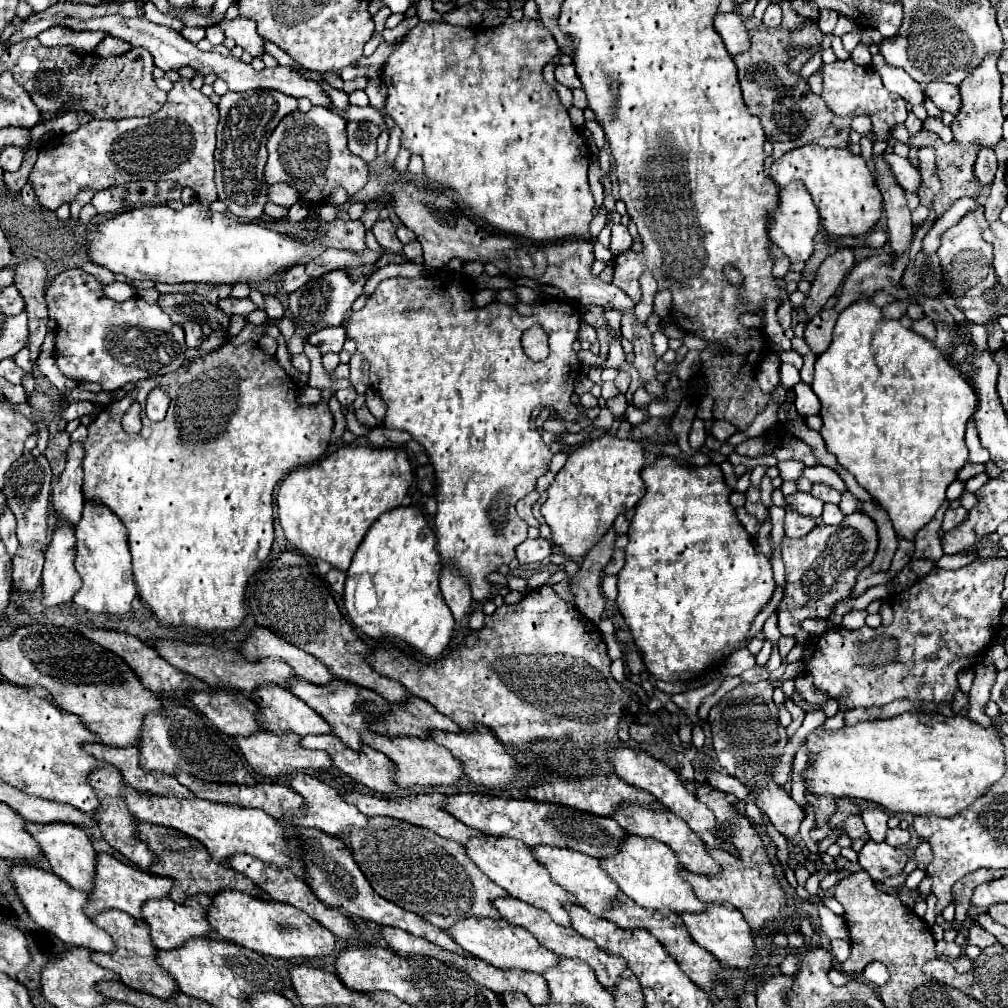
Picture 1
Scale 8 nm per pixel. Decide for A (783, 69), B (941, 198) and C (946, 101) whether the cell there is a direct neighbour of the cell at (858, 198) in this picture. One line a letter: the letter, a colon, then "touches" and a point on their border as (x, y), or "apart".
A: touches (820, 145)
B: apart
C: apart

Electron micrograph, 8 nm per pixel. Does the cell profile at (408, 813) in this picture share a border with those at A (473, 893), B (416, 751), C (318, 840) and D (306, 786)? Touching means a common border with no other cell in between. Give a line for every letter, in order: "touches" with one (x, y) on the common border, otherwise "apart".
A: touches (419, 827)
B: touches (425, 790)
C: apart
D: touches (354, 805)

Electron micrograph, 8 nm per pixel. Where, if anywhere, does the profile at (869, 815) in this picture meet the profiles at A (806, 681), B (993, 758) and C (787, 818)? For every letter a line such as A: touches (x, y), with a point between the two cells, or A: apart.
A: apart
B: touches (884, 810)
C: apart

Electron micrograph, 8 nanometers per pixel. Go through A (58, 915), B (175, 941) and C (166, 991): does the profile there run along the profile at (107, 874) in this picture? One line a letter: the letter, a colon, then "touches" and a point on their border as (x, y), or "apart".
A: touches (84, 908)
B: touches (148, 901)
C: touches (121, 911)

